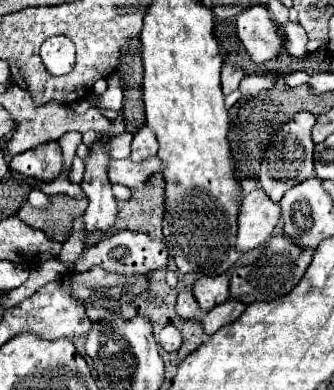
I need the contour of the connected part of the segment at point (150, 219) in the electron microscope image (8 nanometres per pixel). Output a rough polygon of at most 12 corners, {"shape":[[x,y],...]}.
{"shape":[[151,175],[119,203],[105,235],[128,229],[161,239],[163,179]]}

